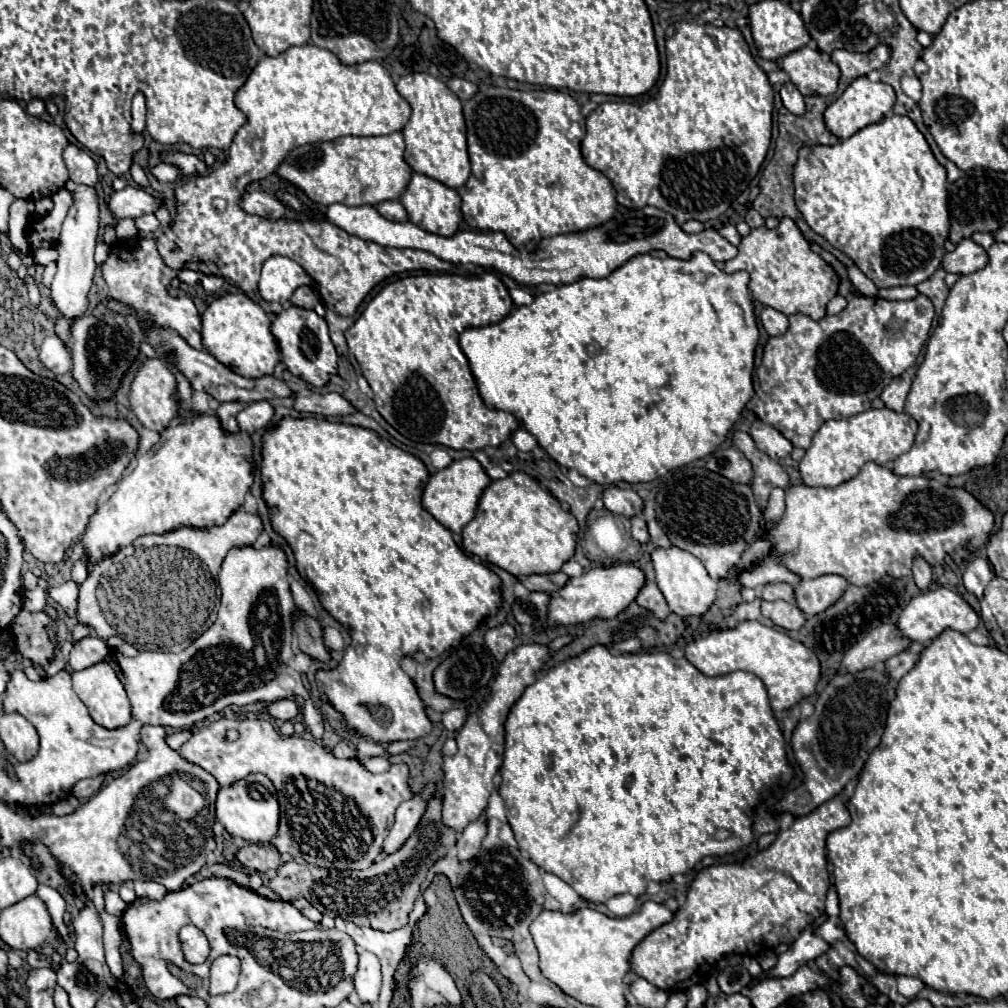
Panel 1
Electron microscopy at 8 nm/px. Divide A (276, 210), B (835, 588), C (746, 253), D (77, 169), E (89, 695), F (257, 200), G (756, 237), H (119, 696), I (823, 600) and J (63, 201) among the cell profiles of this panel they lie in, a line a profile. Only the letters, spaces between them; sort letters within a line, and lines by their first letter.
A F
B I
C G
D
E H
J

